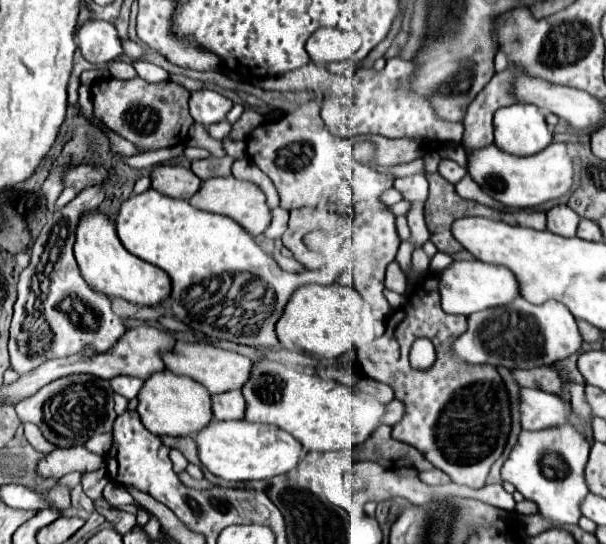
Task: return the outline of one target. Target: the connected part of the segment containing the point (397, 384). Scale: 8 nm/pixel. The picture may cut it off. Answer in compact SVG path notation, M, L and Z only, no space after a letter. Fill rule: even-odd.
M430 274L416 286L422 286L422 288L416 294L412 294L410 300L402 308L390 314L390 318L386 320L384 336L374 340L370 348L364 348L366 352L364 356L358 356L358 362L362 366L362 372L368 378L388 384L394 390L396 400L402 400L404 404L404 416L392 428L392 438L418 448L426 456L426 460L430 460L434 466L446 472L452 478L452 482L464 484L470 488L482 488L486 484L486 474L490 466L496 462L496 458L502 454L508 432L510 432L508 394L494 366L488 366L488 364L472 366L452 356L450 344L462 332L466 332L468 324L466 324L466 316L452 316L440 308L438 276ZM416 338L428 338L436 346L436 362L428 370L416 370L410 366L408 354Z

